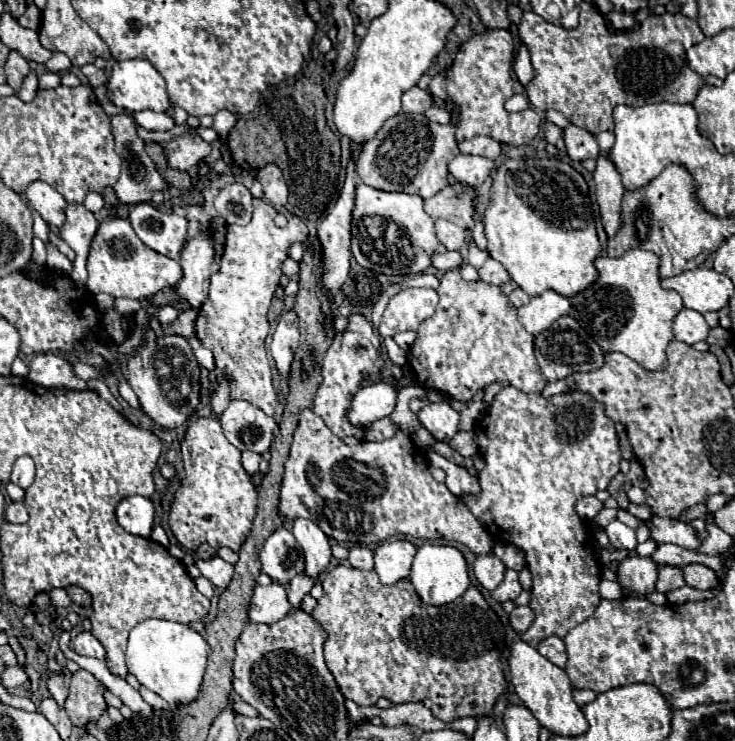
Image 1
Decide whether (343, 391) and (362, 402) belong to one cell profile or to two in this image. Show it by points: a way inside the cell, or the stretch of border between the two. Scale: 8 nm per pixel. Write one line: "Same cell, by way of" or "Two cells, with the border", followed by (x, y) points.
Two cells, with the border (367, 382), (353, 397), (348, 410), (349, 421), (354, 424), (370, 425), (379, 419), (390, 418)

